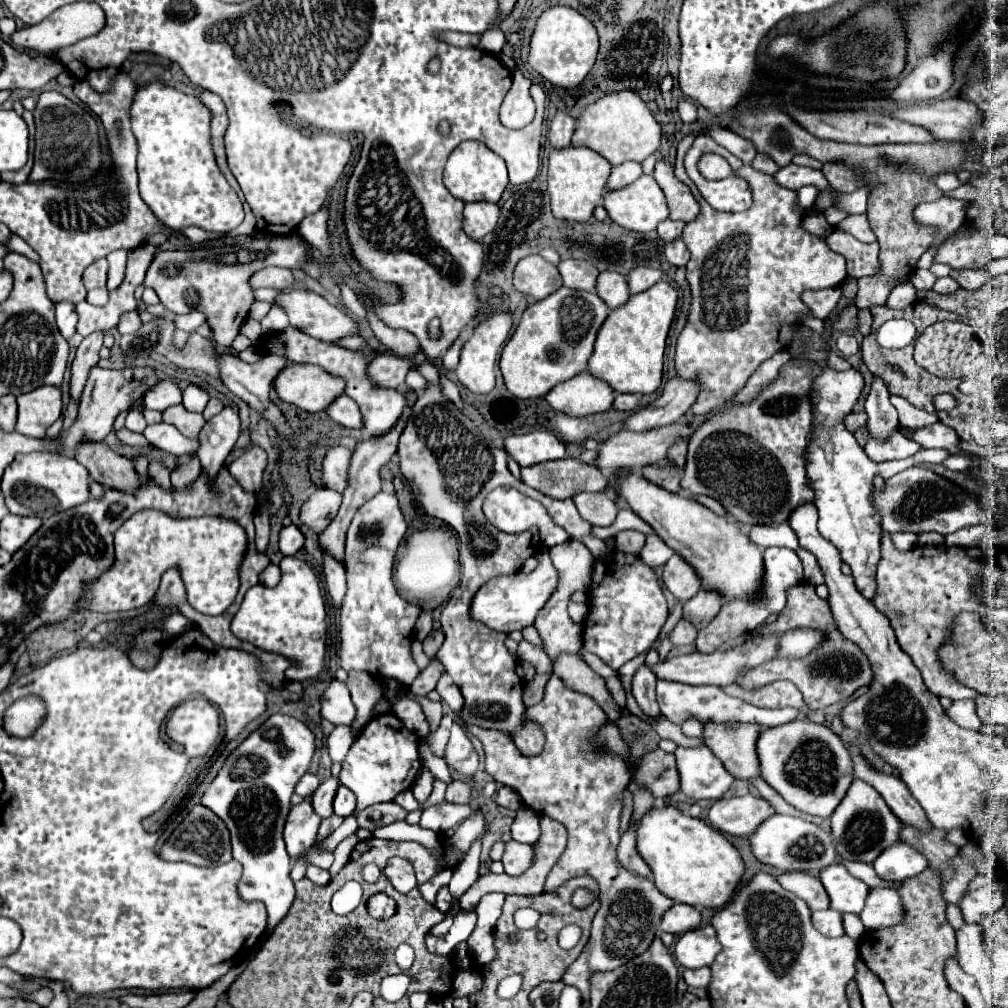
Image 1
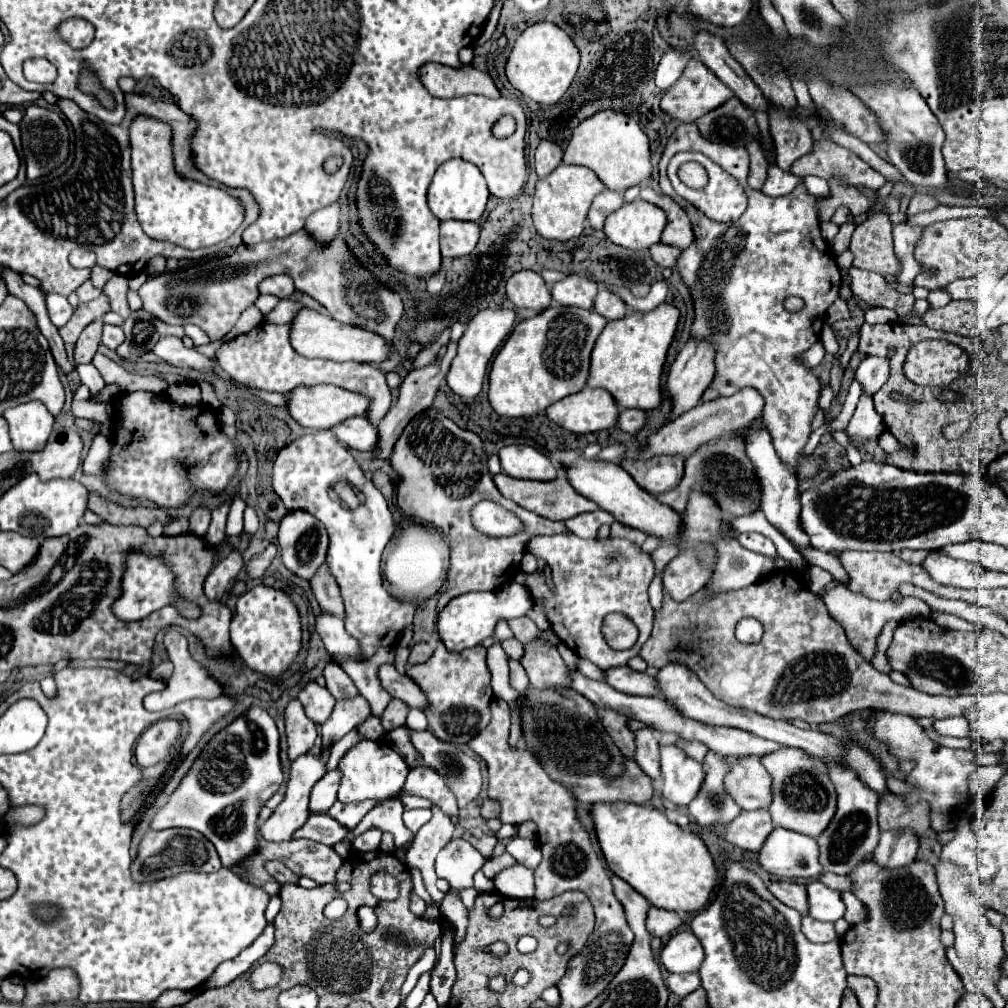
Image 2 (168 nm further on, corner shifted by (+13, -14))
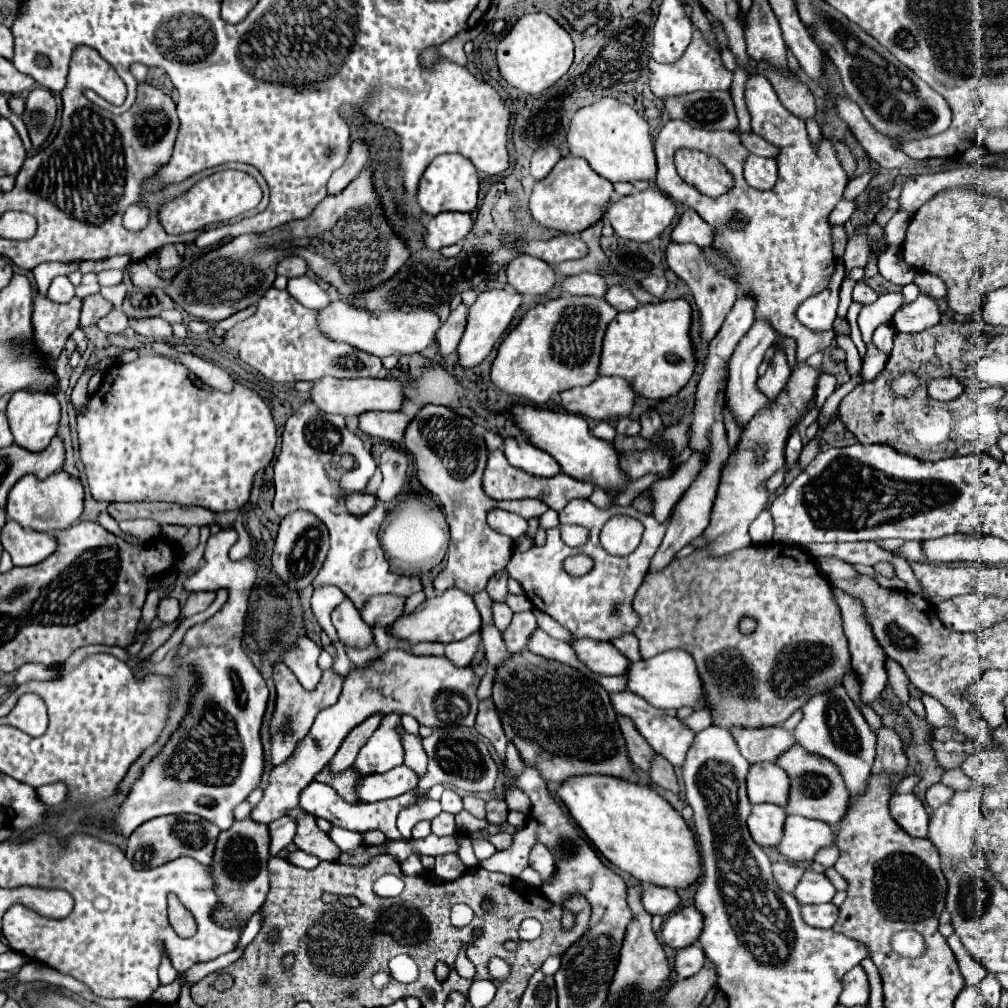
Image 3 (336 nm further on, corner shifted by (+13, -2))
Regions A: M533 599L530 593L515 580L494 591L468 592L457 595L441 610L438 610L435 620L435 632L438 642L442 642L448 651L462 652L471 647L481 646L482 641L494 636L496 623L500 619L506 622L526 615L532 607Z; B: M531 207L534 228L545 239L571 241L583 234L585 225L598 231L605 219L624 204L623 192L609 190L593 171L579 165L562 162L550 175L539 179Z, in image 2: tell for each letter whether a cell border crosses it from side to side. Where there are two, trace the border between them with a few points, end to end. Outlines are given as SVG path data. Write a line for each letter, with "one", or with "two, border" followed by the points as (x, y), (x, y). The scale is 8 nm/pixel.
A: one
B: two, border (606, 189), (591, 202), (586, 216), (586, 223)

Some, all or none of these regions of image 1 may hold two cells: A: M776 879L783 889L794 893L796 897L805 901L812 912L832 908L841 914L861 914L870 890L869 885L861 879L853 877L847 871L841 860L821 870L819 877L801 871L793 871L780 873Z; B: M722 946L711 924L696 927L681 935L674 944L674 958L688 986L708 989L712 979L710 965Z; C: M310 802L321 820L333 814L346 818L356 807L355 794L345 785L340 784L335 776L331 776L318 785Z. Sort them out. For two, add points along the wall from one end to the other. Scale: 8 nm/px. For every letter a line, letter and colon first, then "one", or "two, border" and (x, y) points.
A: two, border (819, 877), (822, 887), (828, 896), (830, 907)
B: two, border (709, 967), (684, 967), (681, 969)
C: two, border (339, 783), (332, 798), (331, 806), (334, 813)

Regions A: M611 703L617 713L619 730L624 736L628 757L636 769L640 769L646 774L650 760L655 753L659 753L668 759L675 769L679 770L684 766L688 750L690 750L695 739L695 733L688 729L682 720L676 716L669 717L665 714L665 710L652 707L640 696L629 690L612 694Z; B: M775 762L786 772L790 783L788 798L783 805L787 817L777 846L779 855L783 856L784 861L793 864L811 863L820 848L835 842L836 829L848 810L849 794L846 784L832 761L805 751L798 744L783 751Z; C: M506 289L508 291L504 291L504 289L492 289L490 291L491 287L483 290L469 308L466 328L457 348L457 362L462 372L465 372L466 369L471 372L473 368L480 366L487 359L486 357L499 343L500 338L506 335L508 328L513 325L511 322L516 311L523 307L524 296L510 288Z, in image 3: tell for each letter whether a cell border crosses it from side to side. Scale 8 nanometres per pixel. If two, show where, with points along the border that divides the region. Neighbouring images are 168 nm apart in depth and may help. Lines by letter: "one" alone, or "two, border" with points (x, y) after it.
A: two, border (617, 714), (626, 715), (655, 752)
B: two, border (787, 816), (798, 814), (821, 820), (835, 829)
C: one

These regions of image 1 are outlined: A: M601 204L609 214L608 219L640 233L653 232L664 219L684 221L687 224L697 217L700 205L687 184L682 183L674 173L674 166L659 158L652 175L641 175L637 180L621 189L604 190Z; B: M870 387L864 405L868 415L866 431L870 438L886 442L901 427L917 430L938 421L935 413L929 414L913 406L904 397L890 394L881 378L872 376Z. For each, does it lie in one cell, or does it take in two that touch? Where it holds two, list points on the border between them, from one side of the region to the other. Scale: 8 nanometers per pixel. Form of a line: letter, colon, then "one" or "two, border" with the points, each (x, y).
A: two, border (652, 175), (664, 195), (668, 217)
B: two, border (890, 394), (888, 396), (889, 401), (896, 410), (897, 419), (901, 426)

